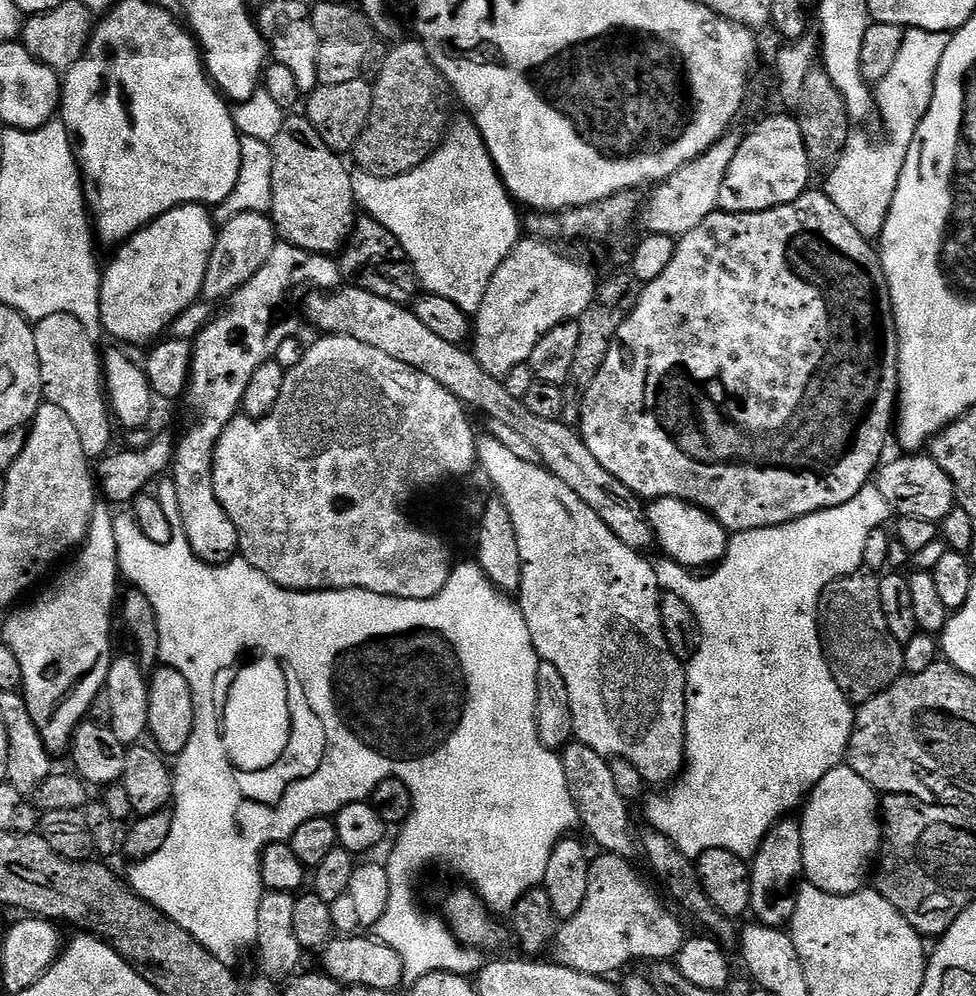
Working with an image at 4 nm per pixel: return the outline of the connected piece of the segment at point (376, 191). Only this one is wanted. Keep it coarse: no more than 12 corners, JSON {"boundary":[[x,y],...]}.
{"boundary":[[482,134],[422,166],[357,171],[357,205],[423,291],[463,312],[522,239]]}

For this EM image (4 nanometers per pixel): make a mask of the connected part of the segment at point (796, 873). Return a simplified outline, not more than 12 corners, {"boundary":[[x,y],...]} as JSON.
{"boundary":[[800,820],[770,829],[750,861],[750,912],[791,925],[804,876]]}

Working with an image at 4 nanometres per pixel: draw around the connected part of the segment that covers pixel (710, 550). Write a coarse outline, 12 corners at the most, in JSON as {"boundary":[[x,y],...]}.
{"boundary":[[678,498],[647,509],[663,555],[689,570],[724,559],[730,533]]}

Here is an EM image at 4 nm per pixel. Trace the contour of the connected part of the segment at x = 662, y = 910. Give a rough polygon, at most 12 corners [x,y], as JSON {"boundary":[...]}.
{"boundary":[[613,852],[561,923],[555,963],[608,978],[668,962],[683,926]]}

